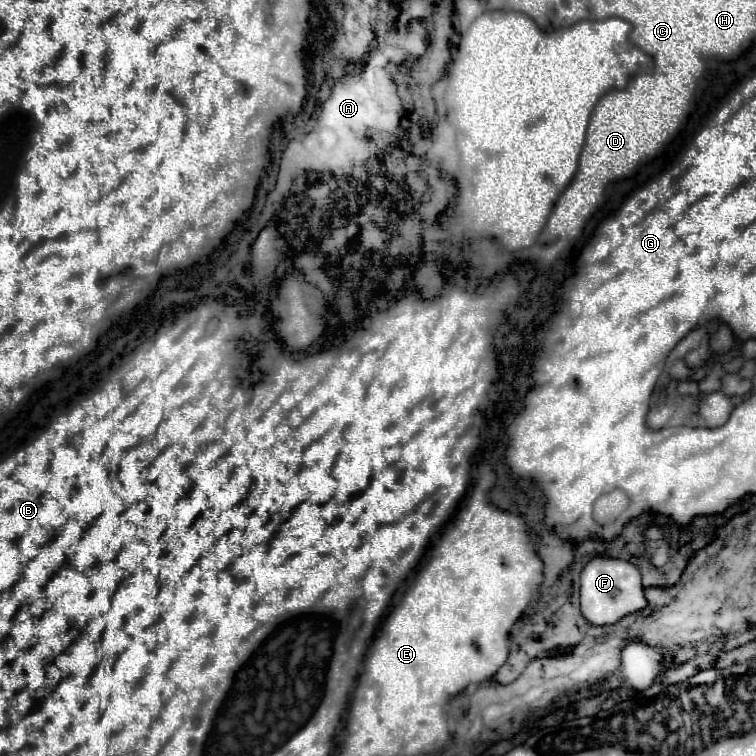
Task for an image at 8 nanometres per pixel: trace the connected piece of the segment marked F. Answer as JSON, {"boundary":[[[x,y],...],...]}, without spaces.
{"boundary":[[[612,557],[592,559],[582,569],[580,575],[580,605],[582,605],[582,615],[592,625],[612,625],[622,617],[644,609],[646,597],[644,597],[644,587],[640,583],[638,567],[628,561],[612,559]]]}

